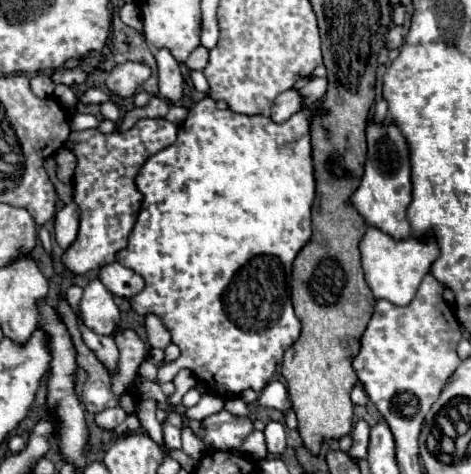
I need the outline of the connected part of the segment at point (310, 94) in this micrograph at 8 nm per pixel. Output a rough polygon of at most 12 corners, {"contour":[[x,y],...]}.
{"contour":[[327,77],[301,85],[305,107],[315,107],[327,91]]}

